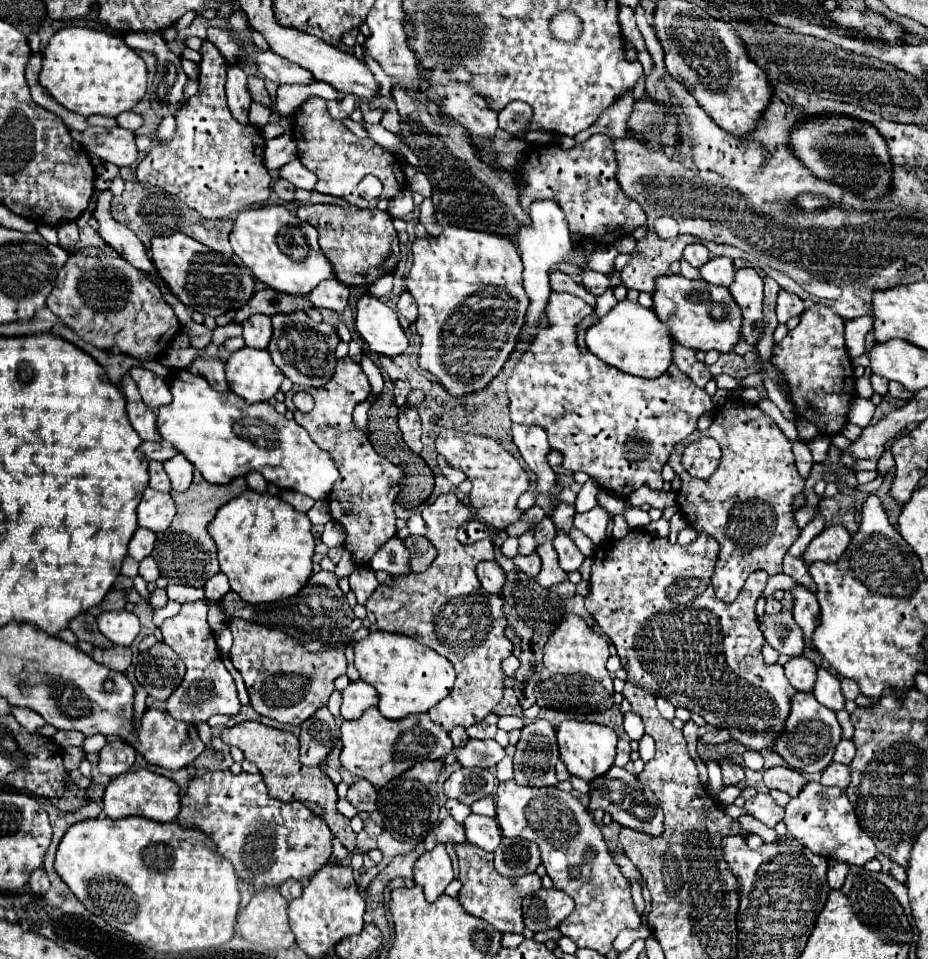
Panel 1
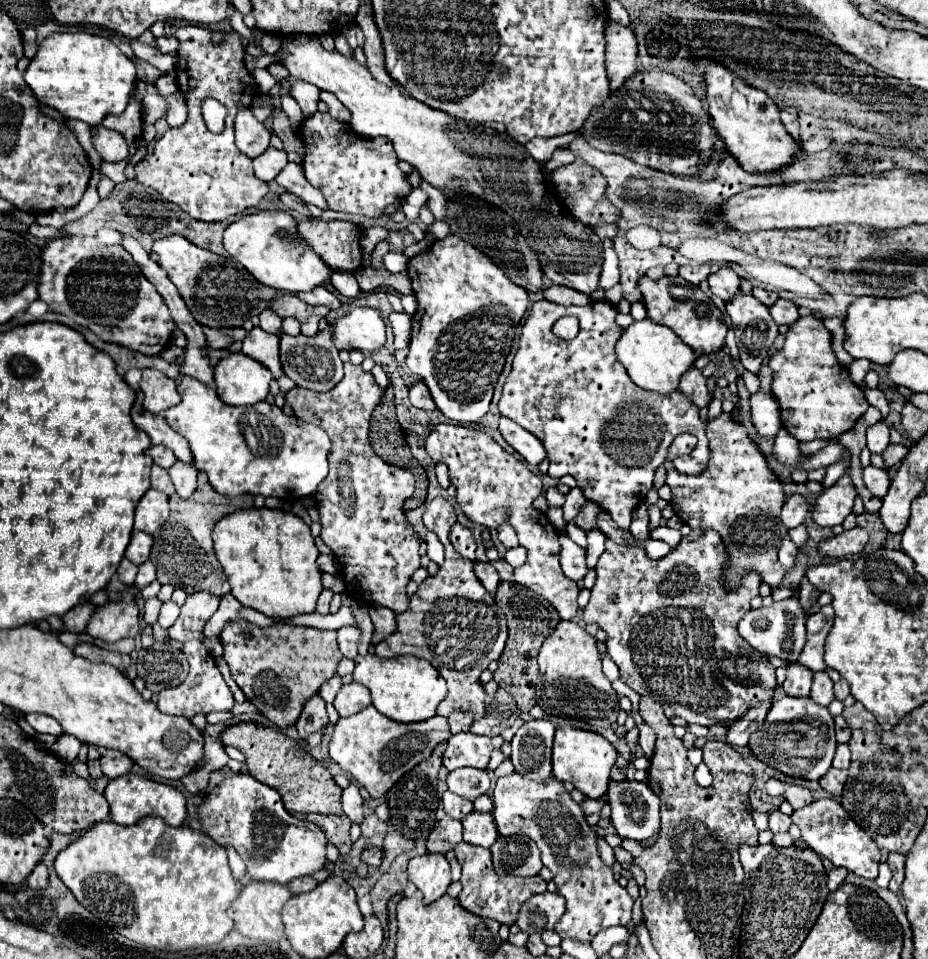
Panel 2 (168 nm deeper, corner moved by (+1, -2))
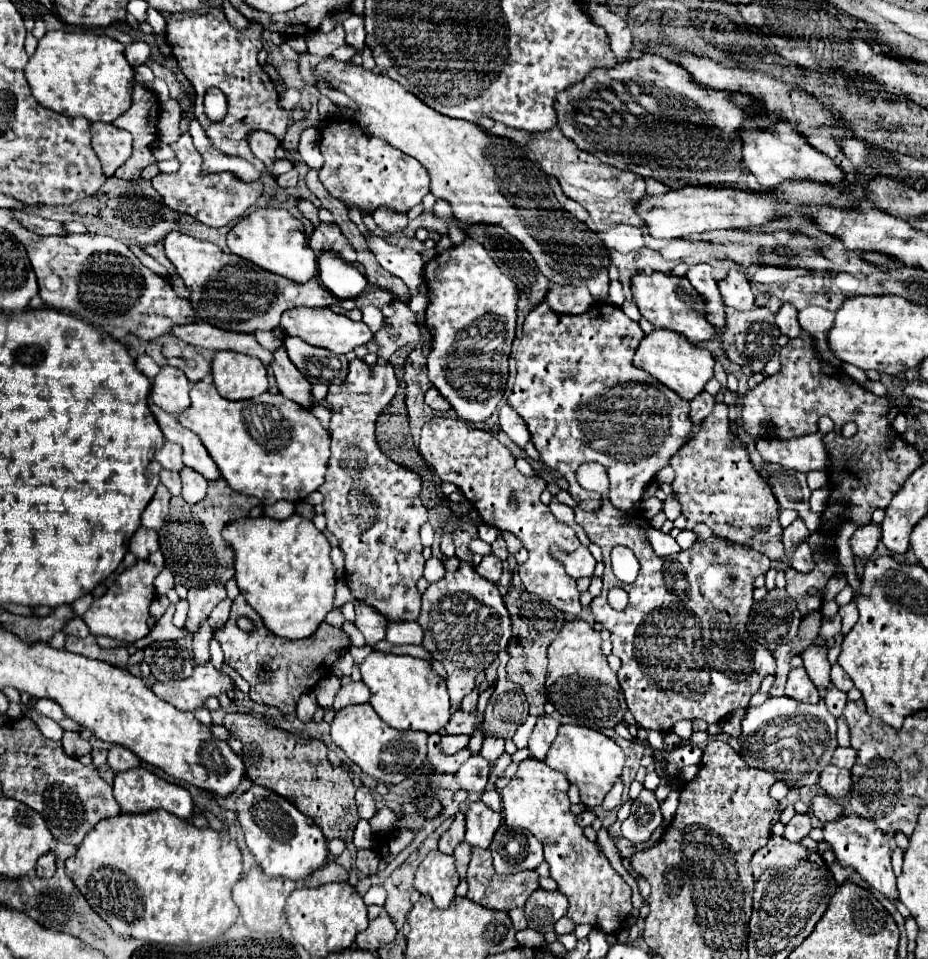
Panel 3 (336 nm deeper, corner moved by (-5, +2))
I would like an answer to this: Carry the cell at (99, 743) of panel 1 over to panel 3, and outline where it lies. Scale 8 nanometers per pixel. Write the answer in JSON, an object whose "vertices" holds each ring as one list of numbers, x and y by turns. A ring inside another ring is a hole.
{"vertices":[[28,708,26,716,32,718,32,720,38,724,40,732,42,732,46,738,50,738,50,740,60,740,60,738,62,738,64,730,62,730,54,720,50,720,50,718,46,718,46,716,38,716,38,712,34,712,34,708]]}

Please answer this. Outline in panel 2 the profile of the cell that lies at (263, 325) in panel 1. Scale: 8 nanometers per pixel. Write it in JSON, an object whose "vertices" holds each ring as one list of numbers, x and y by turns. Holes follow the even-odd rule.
{"vertices":[[252,328,248,330,244,342,242,342,242,352,258,362,262,362,272,374,274,378,282,376,282,366,280,366,280,358,278,358,278,336,276,334,268,334,262,332,260,328]]}

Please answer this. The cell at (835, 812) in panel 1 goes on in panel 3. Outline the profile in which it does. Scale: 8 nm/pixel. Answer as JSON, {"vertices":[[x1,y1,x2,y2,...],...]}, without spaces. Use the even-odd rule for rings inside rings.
{"vertices":[[844,816,838,822,824,824,822,832,824,832,826,844,832,846,834,854,836,854,836,858,842,866,854,868,862,876,862,880,866,880,874,890,882,892,892,904,898,902,896,876,894,876,894,870,892,870,892,864,890,864,890,846,888,846,884,832,878,830,878,826,872,820]]}

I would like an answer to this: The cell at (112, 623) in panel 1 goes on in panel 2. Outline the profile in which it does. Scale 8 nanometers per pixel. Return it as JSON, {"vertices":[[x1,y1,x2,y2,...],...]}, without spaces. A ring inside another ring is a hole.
{"vertices":[[124,590,122,602,108,602,94,612,86,632,104,642,118,642,122,638,134,638,138,628,138,606,134,602,134,592]]}

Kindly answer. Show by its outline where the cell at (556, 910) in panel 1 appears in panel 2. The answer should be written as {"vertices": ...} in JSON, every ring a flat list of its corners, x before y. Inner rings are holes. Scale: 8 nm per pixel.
{"vertices":[[556,892,536,894,530,900,526,900,526,904,520,908,516,924,520,926,522,932,542,934,544,930,552,930,556,926,564,910,566,910,566,900,560,894]]}

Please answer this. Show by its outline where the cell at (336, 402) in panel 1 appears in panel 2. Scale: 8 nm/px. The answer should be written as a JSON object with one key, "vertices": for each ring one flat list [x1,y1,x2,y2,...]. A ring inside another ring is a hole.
{"vertices":[[350,362,344,364,344,378,330,390,330,392,314,392,304,390,300,386,292,388,286,394,286,404,292,406,294,416,320,426,324,432,328,432,332,440,330,448,330,472,326,480,316,490,316,506,320,512,320,524,322,524,322,540,326,546,332,548,334,556,340,562,342,578,346,582,346,590,352,598,356,598,362,604,380,604,394,612,404,612,408,608,408,594,406,584,416,568,420,568,420,554,418,554,418,542,412,538,412,526,404,518,402,504,406,498,414,494,414,474,410,470,386,464,380,456,374,454,368,438,368,422,372,416,372,410,378,406,382,398,382,392,370,372,364,372,360,366,354,366]]}

